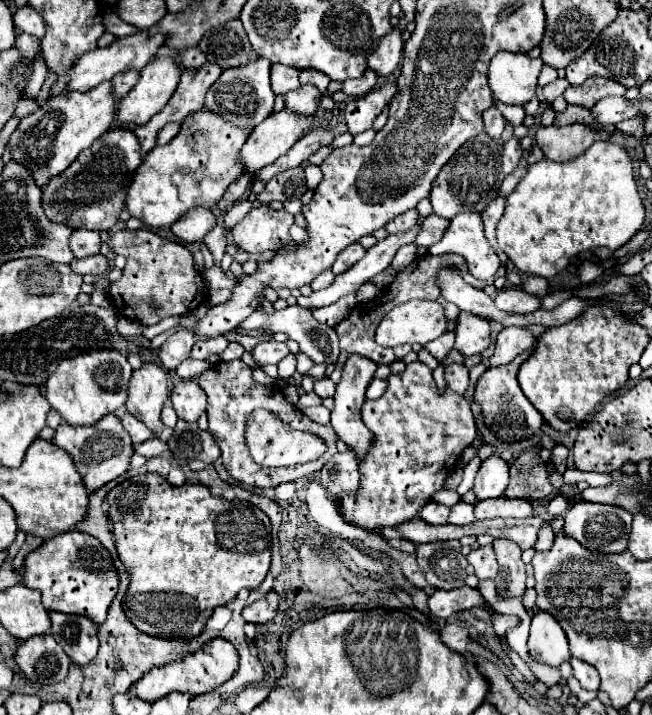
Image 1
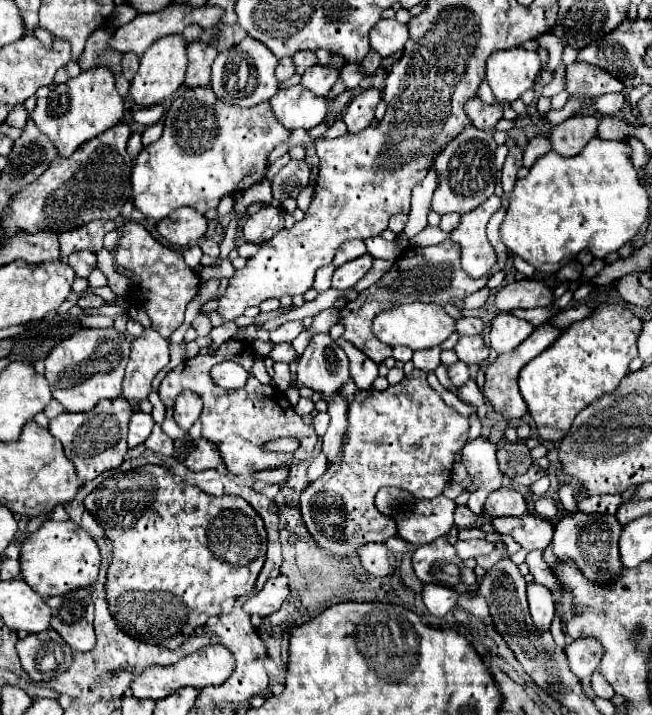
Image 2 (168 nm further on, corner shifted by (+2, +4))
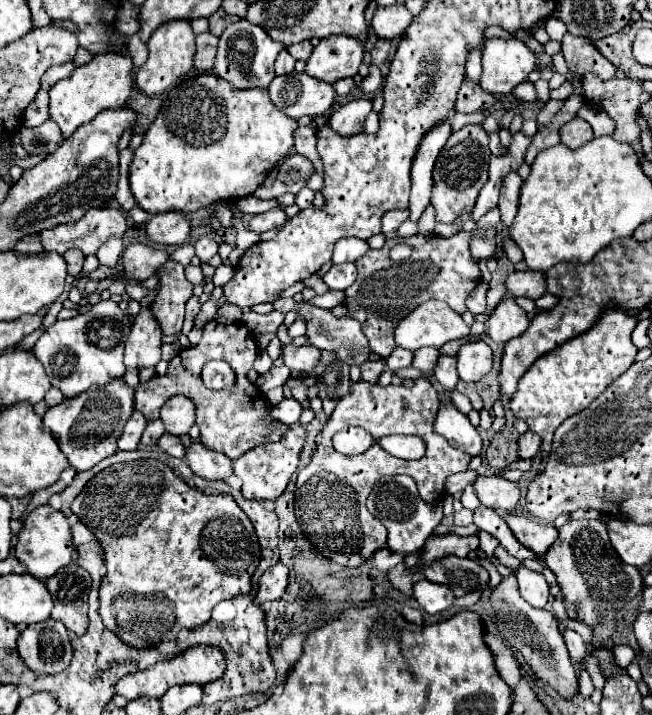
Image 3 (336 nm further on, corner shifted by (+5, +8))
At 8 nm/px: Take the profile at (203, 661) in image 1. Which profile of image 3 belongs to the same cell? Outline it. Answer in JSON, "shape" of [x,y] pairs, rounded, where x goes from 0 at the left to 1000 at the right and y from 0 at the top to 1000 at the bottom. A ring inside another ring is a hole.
{"shape":[[[299,902],[284,908],[281,913],[275,913],[265,922],[256,924],[244,924],[238,927],[232,936],[222,938],[210,938],[201,944],[192,944],[189,950],[183,950],[179,955],[179,972],[189,972],[192,978],[213,978],[213,975],[247,975],[259,961],[265,958],[284,958],[284,955],[302,955],[302,958],[314,958],[321,952],[330,952],[342,944],[345,938],[345,922],[342,913],[333,905],[321,905],[321,902]]]}

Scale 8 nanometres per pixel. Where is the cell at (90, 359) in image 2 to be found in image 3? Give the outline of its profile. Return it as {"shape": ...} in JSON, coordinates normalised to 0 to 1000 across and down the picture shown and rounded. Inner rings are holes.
{"shape":[[[170,418],[152,421],[140,435],[112,446],[84,449],[54,480],[51,494],[69,513],[69,522],[81,541],[100,555],[118,555],[140,538],[164,538],[176,530],[189,530],[189,488],[201,460],[201,443],[183,432]]]}

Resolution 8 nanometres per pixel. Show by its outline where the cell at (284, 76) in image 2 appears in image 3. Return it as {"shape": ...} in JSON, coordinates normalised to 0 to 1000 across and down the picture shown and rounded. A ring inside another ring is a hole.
{"shape":[[[434,69],[428,77],[425,77],[425,85],[422,85],[422,102],[425,105],[443,105],[452,94],[452,83]]]}

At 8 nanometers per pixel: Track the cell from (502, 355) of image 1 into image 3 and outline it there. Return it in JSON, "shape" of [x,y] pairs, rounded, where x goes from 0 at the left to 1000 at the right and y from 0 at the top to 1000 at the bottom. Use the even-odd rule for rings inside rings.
{"shape":[[[768,421],[747,446],[747,466],[759,480],[778,480],[811,457],[808,438],[787,421]]]}

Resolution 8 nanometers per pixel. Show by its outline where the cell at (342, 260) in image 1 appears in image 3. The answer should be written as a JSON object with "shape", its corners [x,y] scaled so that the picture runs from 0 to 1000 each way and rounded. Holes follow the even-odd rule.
{"shape":[[[526,331],[514,340],[511,351],[511,368],[532,368],[532,365],[548,365],[554,357],[560,357],[566,343],[557,334],[548,331]]]}

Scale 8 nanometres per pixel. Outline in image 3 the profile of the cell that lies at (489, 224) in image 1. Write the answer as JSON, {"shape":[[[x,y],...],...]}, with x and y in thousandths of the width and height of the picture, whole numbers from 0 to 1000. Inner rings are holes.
{"shape":[[[738,320],[729,323],[707,323],[689,334],[661,329],[633,329],[612,340],[627,343],[633,348],[630,359],[621,365],[603,365],[597,359],[600,345],[606,345],[609,334],[594,334],[590,345],[581,351],[566,348],[563,357],[557,357],[548,365],[548,393],[529,404],[529,429],[532,441],[548,446],[566,474],[566,485],[572,494],[594,499],[606,488],[603,477],[603,460],[618,441],[624,441],[630,432],[637,432],[643,424],[658,418],[683,421],[695,435],[713,438],[713,418],[716,413],[738,396],[738,379],[735,379],[735,362],[722,357],[722,334],[725,331],[744,331],[759,334],[762,320]]]}

